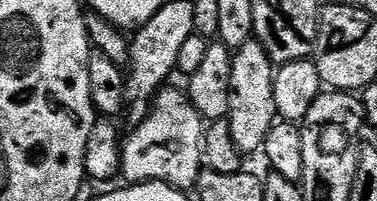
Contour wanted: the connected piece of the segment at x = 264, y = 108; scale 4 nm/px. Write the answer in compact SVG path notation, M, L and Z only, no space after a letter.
M257 41L245 43L234 51L232 61L232 89L230 90L230 128L232 141L244 153L261 152L266 145L266 138L278 119L276 97L274 96L274 72L276 65L268 57L264 45Z

